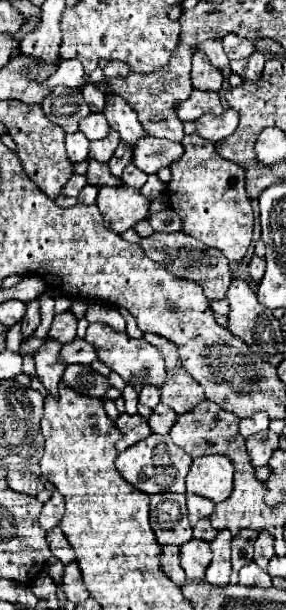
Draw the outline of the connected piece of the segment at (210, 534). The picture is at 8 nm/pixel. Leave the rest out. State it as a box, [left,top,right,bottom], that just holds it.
[194,518,218,542]

